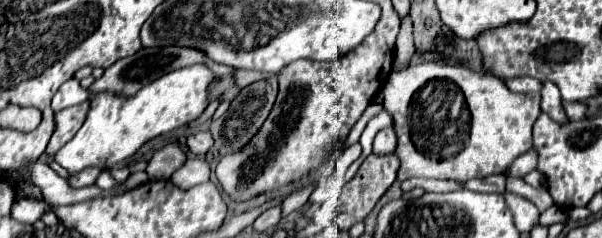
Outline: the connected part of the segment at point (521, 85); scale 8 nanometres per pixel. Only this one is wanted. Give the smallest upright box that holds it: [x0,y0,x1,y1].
[503,76,541,92]

